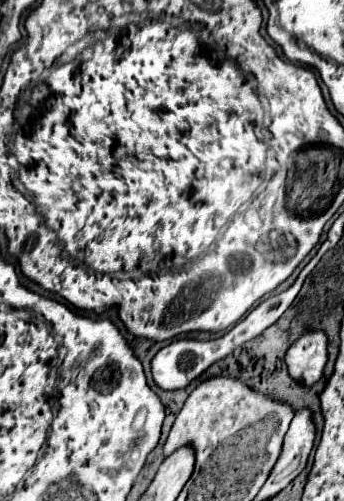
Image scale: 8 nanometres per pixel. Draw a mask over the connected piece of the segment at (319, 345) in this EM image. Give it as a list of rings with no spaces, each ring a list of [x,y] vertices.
[[[323,331],[303,333],[285,355],[289,377],[297,383],[311,387],[323,377],[327,363],[327,337]]]

